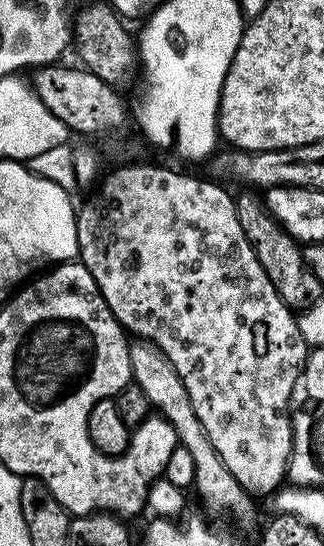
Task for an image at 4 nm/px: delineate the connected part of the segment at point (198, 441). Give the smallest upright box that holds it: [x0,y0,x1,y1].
[130,341,255,523]

